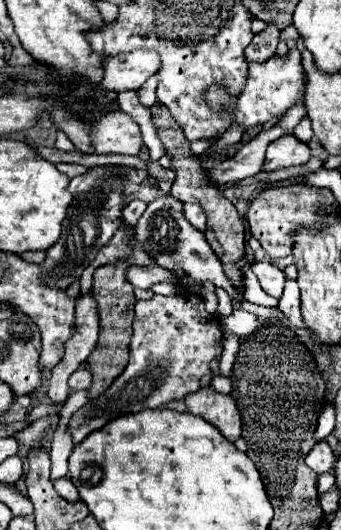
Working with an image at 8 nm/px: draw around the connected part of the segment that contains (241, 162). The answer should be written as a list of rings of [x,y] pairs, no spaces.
[[[270,127],[266,131],[260,131],[252,141],[244,143],[242,149],[234,157],[222,161],[216,169],[206,171],[206,177],[214,185],[224,185],[224,183],[230,185],[234,181],[256,175],[262,169],[268,143],[278,139],[280,135],[284,135],[284,131],[280,127]]]

